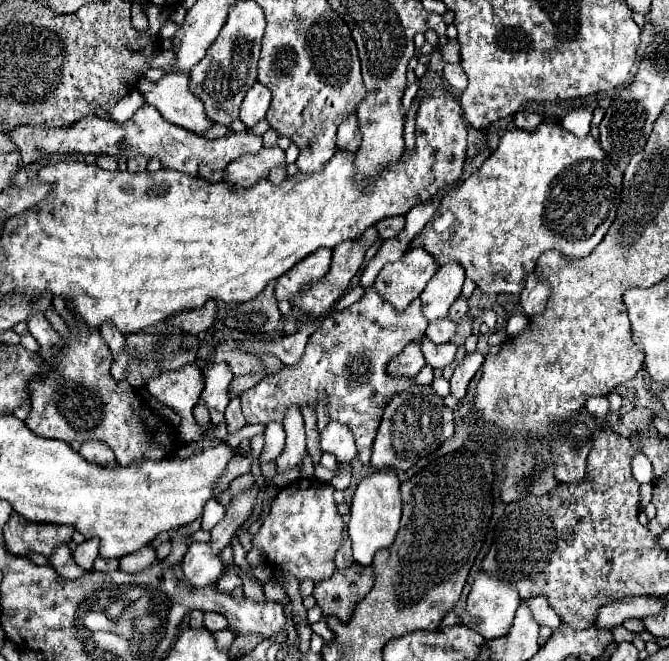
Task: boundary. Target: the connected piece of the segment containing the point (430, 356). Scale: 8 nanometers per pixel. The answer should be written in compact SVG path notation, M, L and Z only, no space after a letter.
M425 337L421 339L421 349L423 349L423 355L425 355L427 365L439 367L439 369L443 369L445 365L453 363L455 353L457 353L457 345L455 345L455 343L435 345L435 343L431 343L431 341L425 339Z

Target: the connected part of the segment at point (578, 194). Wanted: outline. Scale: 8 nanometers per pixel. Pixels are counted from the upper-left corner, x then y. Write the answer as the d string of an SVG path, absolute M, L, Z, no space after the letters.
M545 121L533 133L511 129L501 137L499 147L485 163L443 197L435 217L425 225L423 233L415 237L415 247L423 247L431 253L439 265L449 261L463 265L465 275L483 293L521 293L521 281L535 271L535 263L543 251L555 249L575 259L589 255L593 247L599 245L617 215L621 177L623 173L605 159L599 141L591 135L577 139L561 125Z

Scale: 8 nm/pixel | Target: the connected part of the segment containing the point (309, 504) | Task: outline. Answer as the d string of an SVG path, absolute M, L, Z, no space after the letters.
M297 479L279 491L261 529L257 531L257 535L253 535L253 547L261 549L265 553L267 563L273 573L293 575L297 581L303 581L303 579L323 581L335 573L333 559L335 559L337 549L343 543L343 517L337 513L333 493L335 493L335 489L331 485L317 481L317 479Z

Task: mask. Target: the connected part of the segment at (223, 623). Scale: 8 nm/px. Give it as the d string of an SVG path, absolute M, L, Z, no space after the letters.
M205 613L205 627L207 631L215 633L215 631L221 631L221 629L229 629L227 625L227 619L219 613Z

